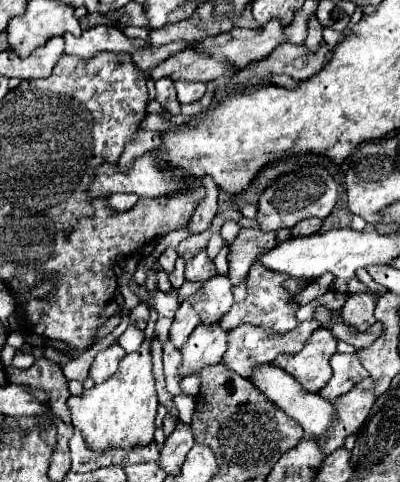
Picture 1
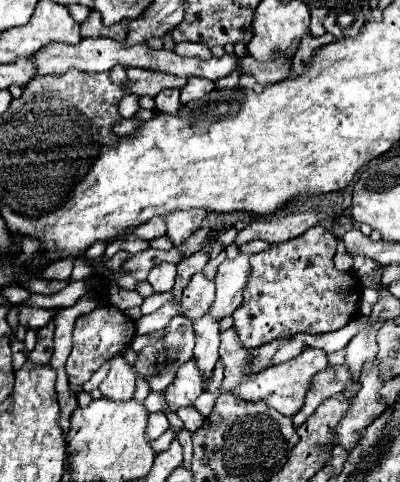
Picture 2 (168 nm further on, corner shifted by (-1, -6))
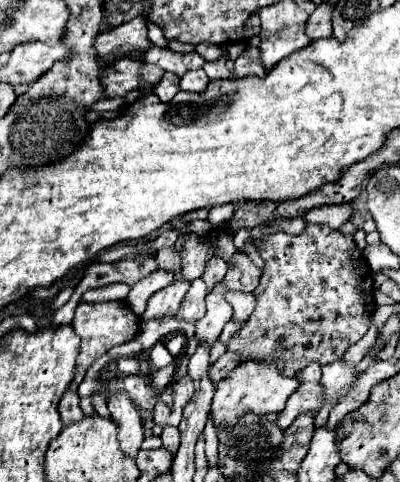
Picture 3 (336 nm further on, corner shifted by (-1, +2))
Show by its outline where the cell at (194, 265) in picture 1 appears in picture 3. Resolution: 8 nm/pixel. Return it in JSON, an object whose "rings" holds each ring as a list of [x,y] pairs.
{"rings":[[[201,278],[193,280],[189,292],[185,294],[185,300],[181,302],[177,318],[185,322],[195,322],[201,316],[205,316],[205,296],[207,296],[205,282]]]}

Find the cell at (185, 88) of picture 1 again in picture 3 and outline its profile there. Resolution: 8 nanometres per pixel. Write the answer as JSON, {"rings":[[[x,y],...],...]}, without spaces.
{"rings":[[[205,70],[187,72],[181,78],[181,90],[185,90],[185,92],[201,92],[207,88],[207,84],[209,84],[209,78],[207,78]]]}

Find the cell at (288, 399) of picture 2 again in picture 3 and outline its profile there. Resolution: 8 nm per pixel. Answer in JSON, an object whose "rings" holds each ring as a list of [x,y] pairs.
{"rings":[[[247,360],[245,364],[239,364],[225,380],[215,384],[215,396],[211,402],[211,414],[215,424],[235,424],[237,416],[241,412],[253,410],[253,412],[281,412],[285,408],[287,398],[299,388],[299,378],[283,374],[279,370],[277,362],[273,360]]]}

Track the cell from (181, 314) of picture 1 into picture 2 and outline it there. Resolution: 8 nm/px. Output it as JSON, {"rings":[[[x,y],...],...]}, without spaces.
{"rings":[[[173,316],[169,326],[163,330],[163,336],[155,344],[145,346],[137,354],[137,360],[133,362],[133,368],[137,370],[137,374],[141,378],[147,380],[147,384],[153,392],[163,392],[173,382],[173,378],[177,374],[177,368],[181,368],[181,364],[185,364],[193,356],[193,346],[195,346],[195,334],[193,334],[191,320],[185,318],[185,316]]]}

